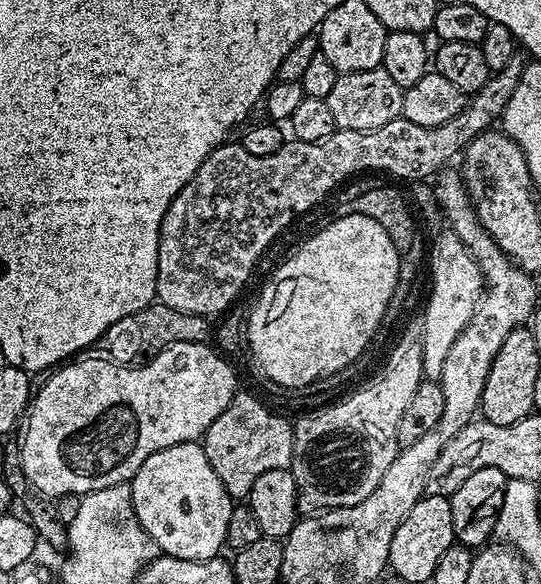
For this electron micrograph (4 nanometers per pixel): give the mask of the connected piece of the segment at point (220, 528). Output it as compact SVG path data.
M186 441L149 455L129 484L133 511L160 554L190 561L220 556L227 544L233 499L217 479L217 471L209 467L202 444Z

